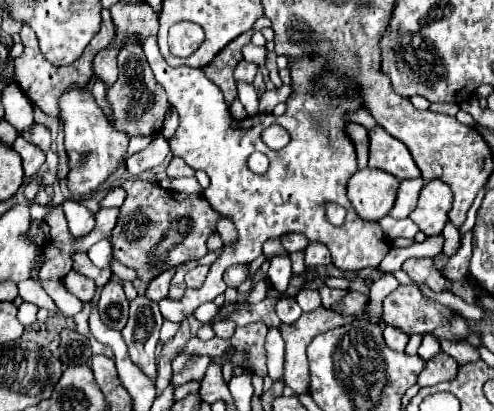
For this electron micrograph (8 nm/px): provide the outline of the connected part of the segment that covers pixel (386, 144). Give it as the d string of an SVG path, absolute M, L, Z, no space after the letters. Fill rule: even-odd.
M374 127L370 131L370 167L386 171L398 181L420 177L420 171L416 169L408 147L380 127Z

